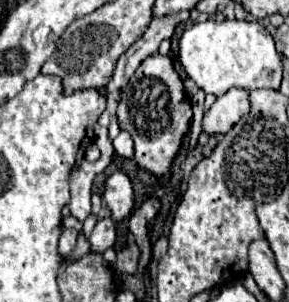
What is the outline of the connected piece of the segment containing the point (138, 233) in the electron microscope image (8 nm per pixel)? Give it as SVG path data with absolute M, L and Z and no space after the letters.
M151 197L147 199L139 209L135 209L129 217L129 231L135 235L135 243L139 245L141 259L139 259L139 273L145 271L149 259L151 259L151 241L149 241L149 223L157 217L159 213L159 199Z

